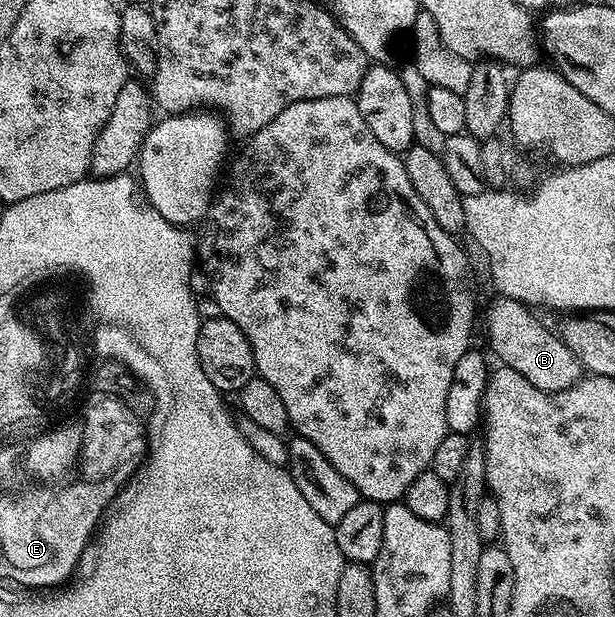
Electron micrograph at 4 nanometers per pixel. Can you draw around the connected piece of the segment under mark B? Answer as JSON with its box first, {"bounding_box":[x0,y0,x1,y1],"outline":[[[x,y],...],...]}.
{"bounding_box":[486,298,584,391],"outline":[[[495,298],[495,303],[486,311],[486,339],[494,350],[497,362],[503,367],[516,369],[536,389],[563,391],[583,378],[584,372],[576,353],[564,345],[561,334],[549,331],[535,312],[518,299]]]}

